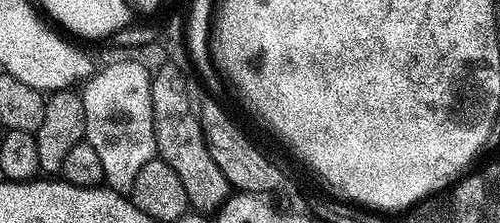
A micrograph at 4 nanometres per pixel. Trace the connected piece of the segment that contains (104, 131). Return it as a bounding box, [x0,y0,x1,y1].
[80,57,157,193]

